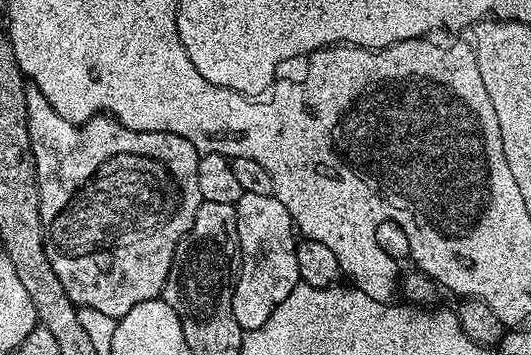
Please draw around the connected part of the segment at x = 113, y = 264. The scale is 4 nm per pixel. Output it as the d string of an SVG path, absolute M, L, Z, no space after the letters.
M29 88L26 92L26 112L30 161L36 167L36 181L40 184L40 215L44 229L44 247L46 256L50 260L50 268L54 268L58 280L62 280L62 288L66 288L66 296L70 296L70 300L77 308L94 308L94 312L102 312L117 320L126 316L126 312L130 312L134 304L142 304L151 298L161 297L172 267L176 245L186 236L186 232L190 232L194 224L194 216L202 201L198 192L200 151L194 148L194 144L190 144L190 140L182 136L174 136L166 132L131 130L111 116L97 116L83 124L62 120L62 116L58 116L58 112L50 108L46 96L42 96L42 92L34 88Z

